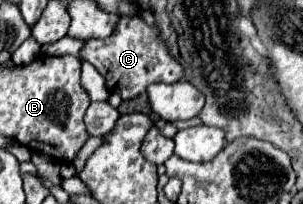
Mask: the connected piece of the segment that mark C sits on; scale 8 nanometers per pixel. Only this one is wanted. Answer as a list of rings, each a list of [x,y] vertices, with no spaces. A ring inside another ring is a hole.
[[[121,17],[111,37],[85,41],[81,57],[93,63],[105,77],[107,89],[117,91],[123,99],[137,97],[151,83],[175,83],[183,77],[183,67],[169,55],[165,43],[157,39],[157,29],[141,17]]]

